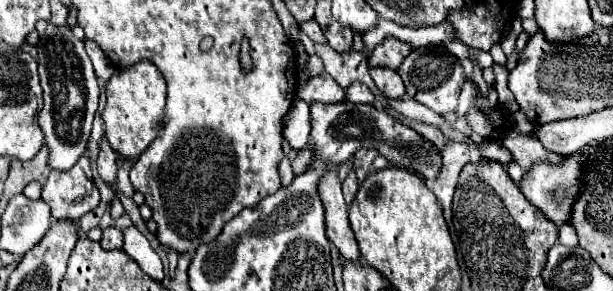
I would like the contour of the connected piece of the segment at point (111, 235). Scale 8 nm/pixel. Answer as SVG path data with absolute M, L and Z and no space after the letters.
M108 227L108 229L104 229L104 231L102 231L100 245L102 245L106 251L122 249L122 245L124 245L124 235L122 235L122 231L116 229L116 227Z

